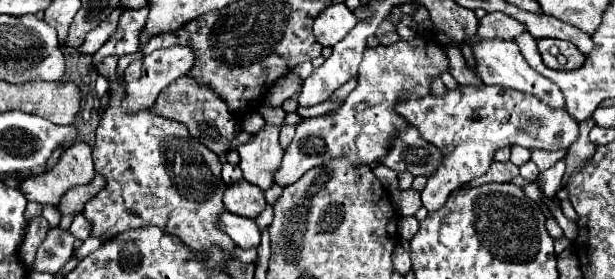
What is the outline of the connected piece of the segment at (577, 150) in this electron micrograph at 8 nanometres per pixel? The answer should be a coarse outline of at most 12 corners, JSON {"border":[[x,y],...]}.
{"border":[[591,117],[581,123],[579,141],[567,151],[567,171],[561,187],[573,171],[587,165],[595,145],[587,139]]}

